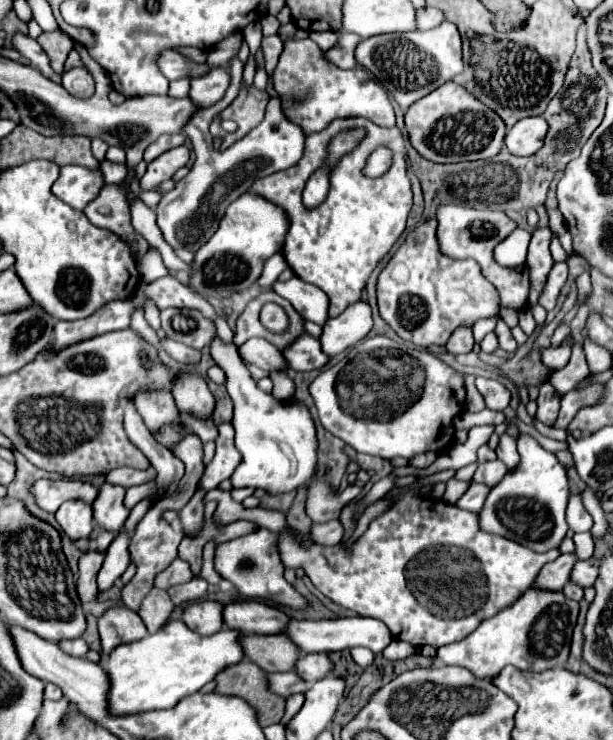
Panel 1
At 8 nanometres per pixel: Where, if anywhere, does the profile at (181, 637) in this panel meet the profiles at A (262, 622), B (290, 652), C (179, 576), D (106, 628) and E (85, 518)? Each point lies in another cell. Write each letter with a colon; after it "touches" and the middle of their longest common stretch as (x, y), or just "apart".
A: touches (233, 629)
B: touches (240, 645)
C: apart
D: touches (128, 642)
E: apart

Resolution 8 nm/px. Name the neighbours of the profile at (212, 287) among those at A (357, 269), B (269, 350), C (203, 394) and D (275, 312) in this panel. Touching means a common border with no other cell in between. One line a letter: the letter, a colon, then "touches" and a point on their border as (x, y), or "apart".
A: touches (279, 208)
B: apart
C: apart
D: apart

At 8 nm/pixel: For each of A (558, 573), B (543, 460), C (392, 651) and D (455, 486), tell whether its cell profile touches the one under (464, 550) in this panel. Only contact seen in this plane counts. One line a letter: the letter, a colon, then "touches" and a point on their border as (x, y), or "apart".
A: touches (542, 568)
B: touches (512, 540)
C: touches (406, 642)
D: touches (448, 502)

